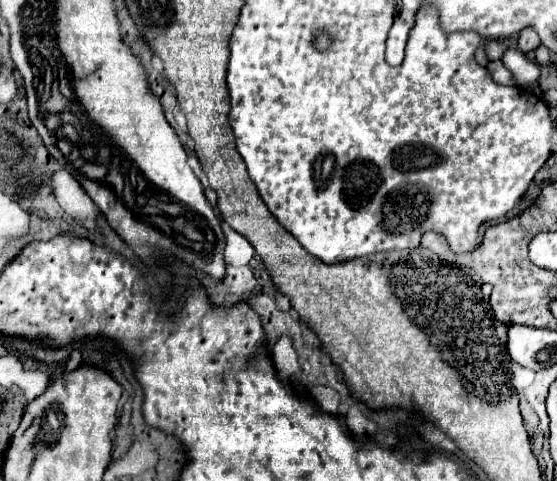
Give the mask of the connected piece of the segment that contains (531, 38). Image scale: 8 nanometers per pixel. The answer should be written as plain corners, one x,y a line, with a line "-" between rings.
525,28
521,34
519,34
519,50
521,52
531,52
531,50
535,50
541,42
539,42
539,36
537,36
537,32
533,30
533,28

